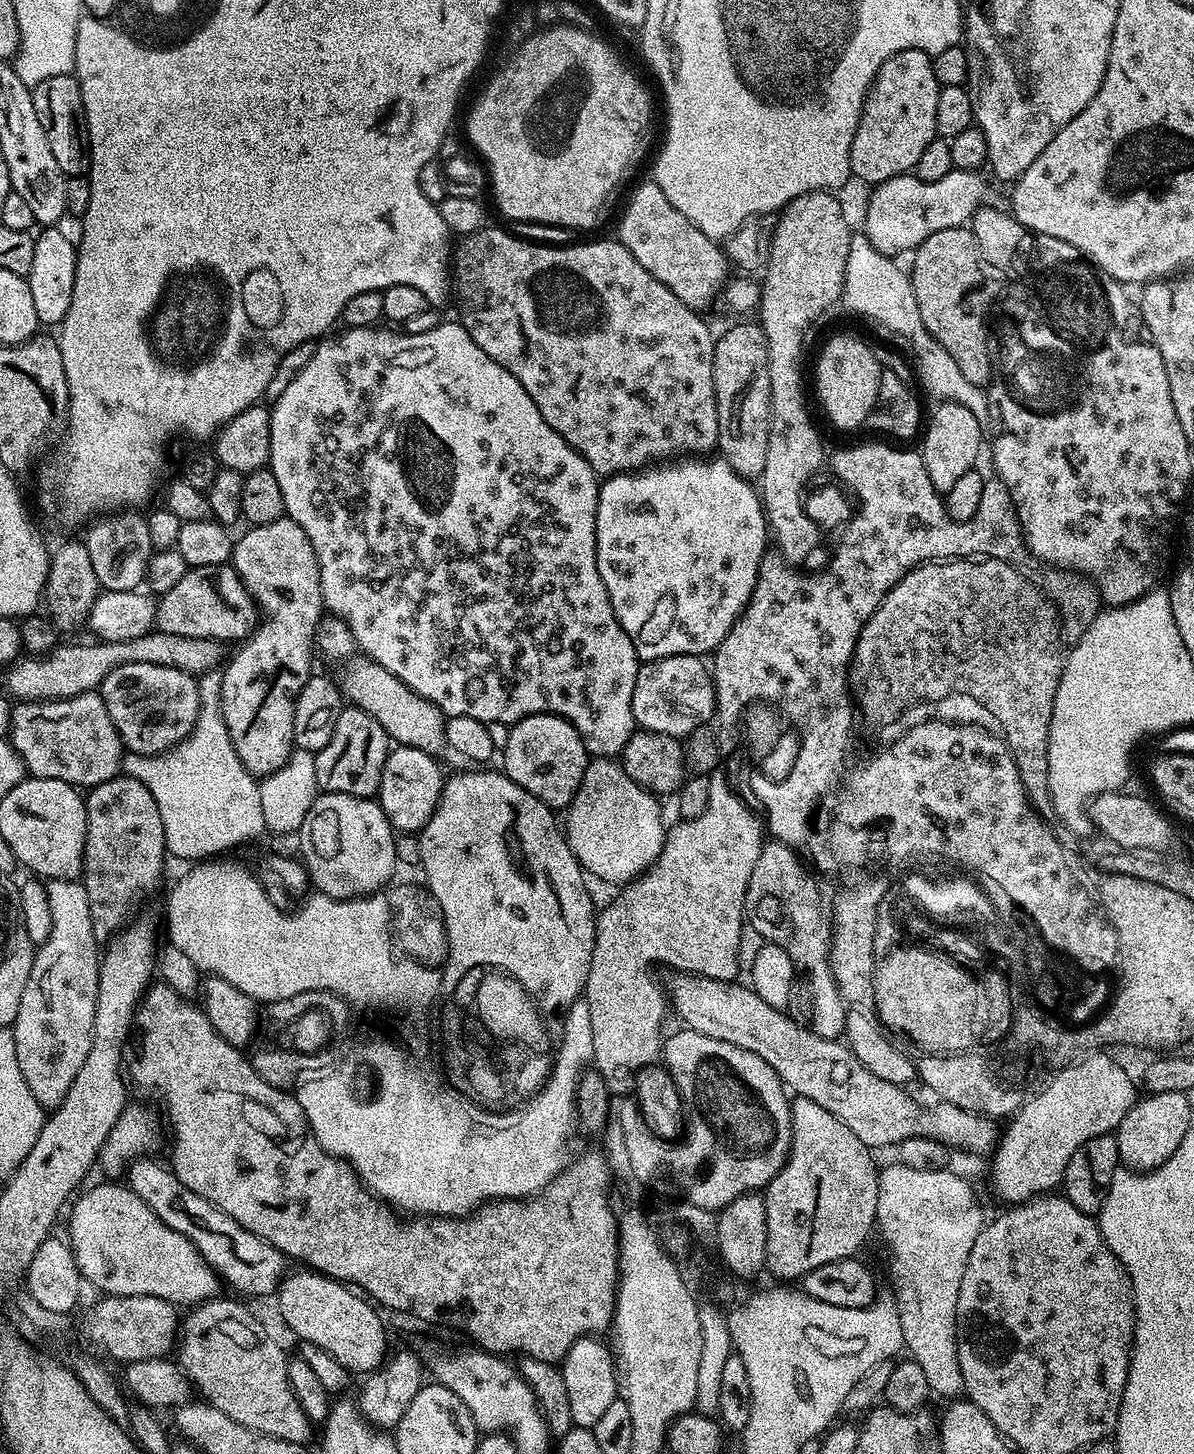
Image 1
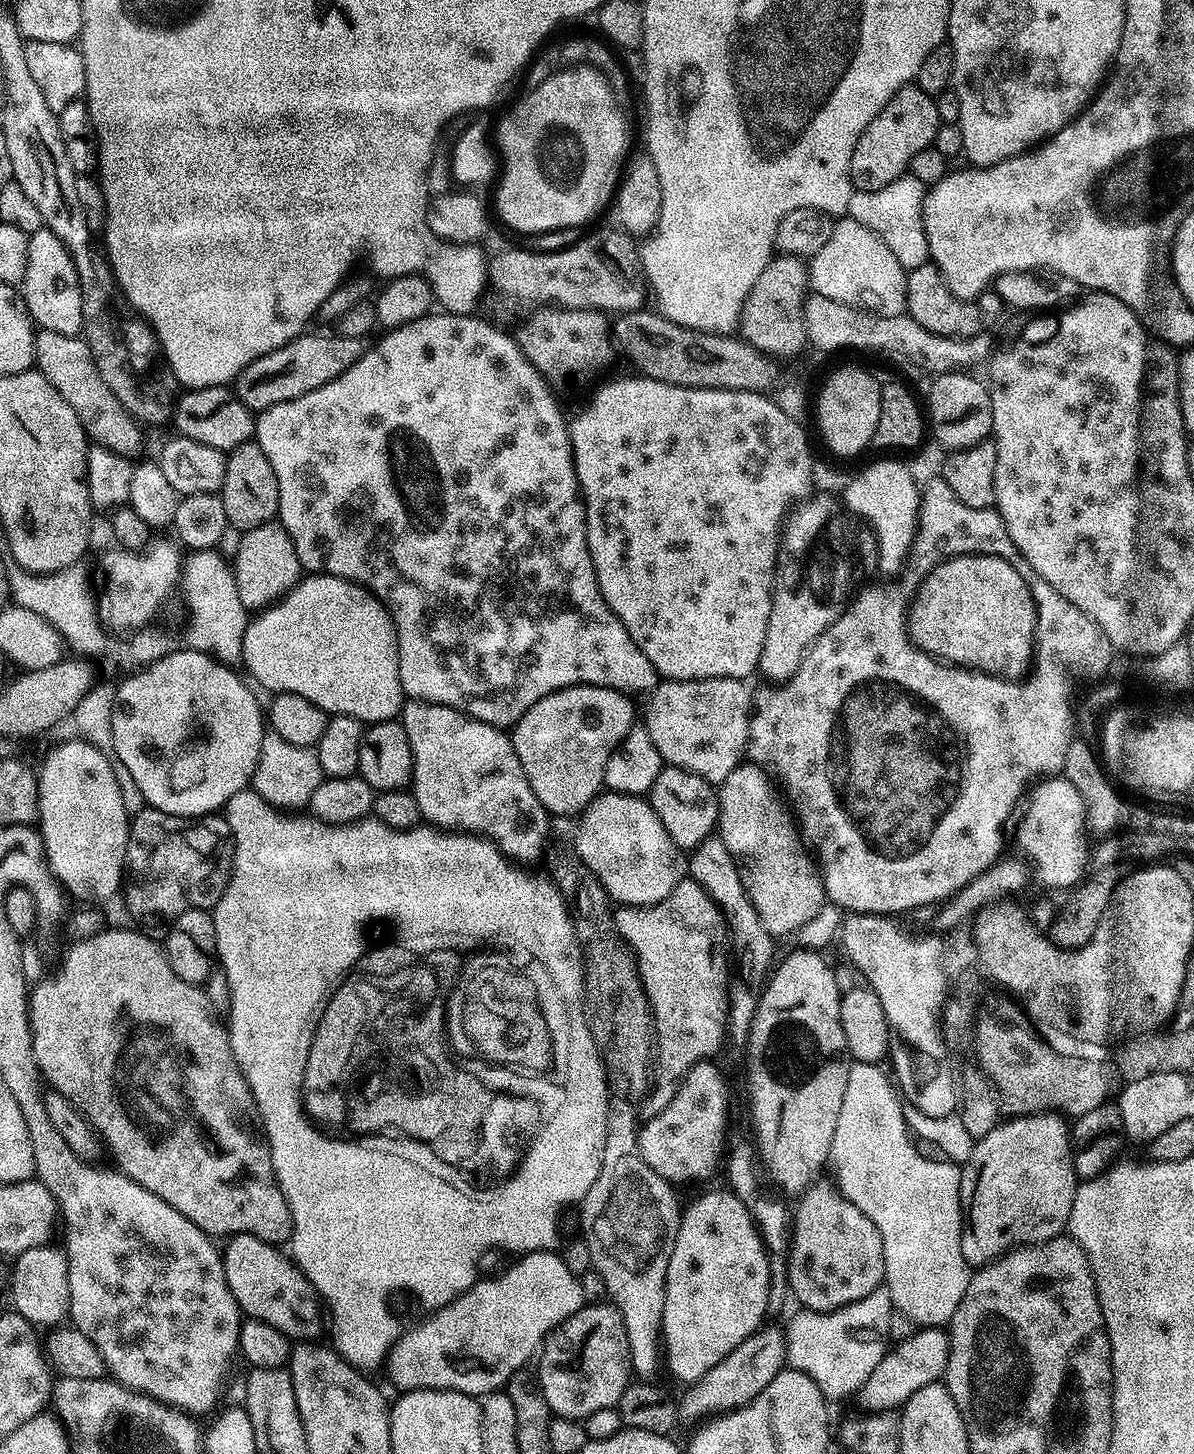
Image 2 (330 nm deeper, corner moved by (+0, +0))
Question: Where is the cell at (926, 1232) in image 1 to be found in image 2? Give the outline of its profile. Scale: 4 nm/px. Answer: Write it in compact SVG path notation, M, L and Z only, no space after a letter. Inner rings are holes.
M855 1062L848 1065L848 1081L846 1082L846 1094L842 1098L842 1111L838 1114L838 1126L834 1129L834 1142L830 1142L830 1172L836 1175L835 1187L841 1196L845 1196L878 1230L882 1238L882 1250L884 1251L884 1284L889 1294L892 1296L892 1307L897 1312L906 1314L917 1326L944 1326L949 1323L958 1310L958 1302L962 1302L962 1294L966 1294L966 1286L970 1275L970 1266L966 1258L962 1258L962 1242L960 1241L960 1225L962 1217L960 1215L960 1168L951 1162L930 1162L930 1158L922 1158L918 1154L913 1137L908 1130L908 1124L904 1120L905 1105L894 1087L894 1080L887 1071L883 1072L880 1064L857 1064Z

